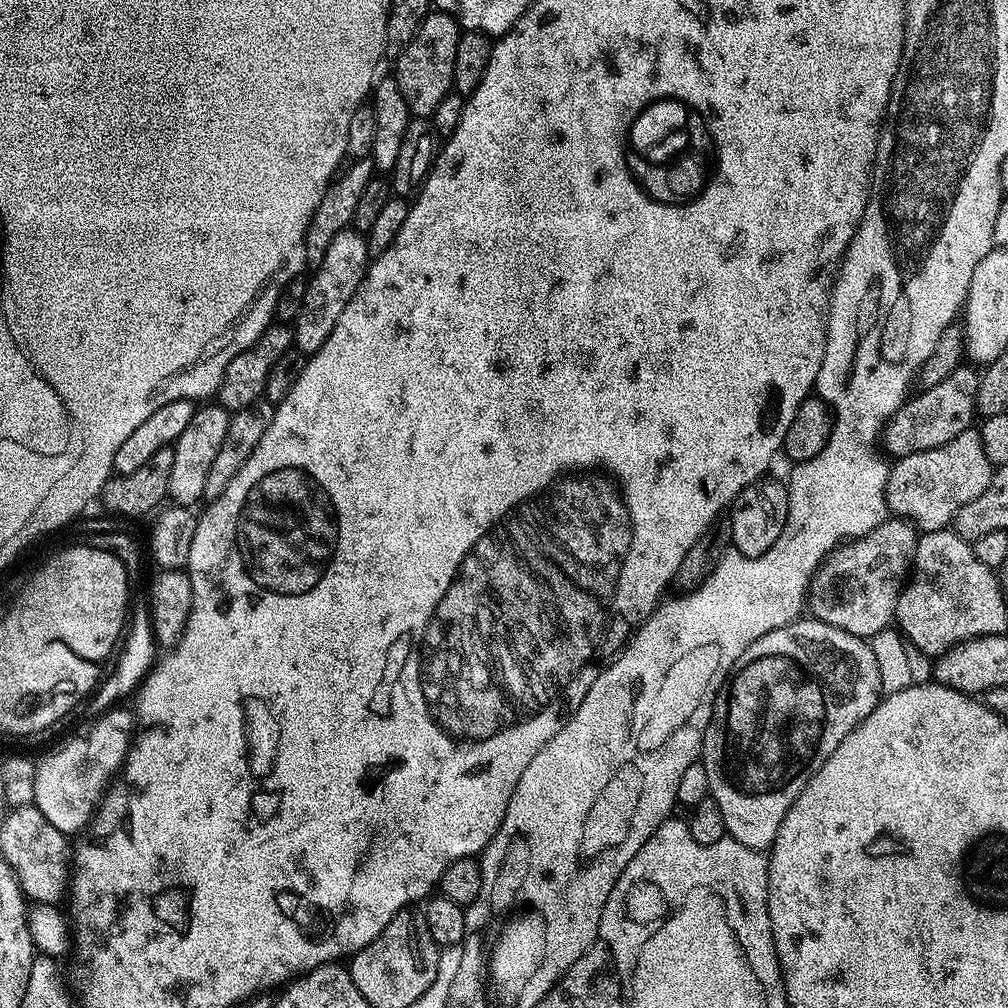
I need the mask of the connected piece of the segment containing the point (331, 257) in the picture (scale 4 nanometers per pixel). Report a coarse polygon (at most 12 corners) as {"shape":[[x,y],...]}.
{"shape":[[352,226],[334,234],[291,325],[295,351],[330,338],[370,263]]}

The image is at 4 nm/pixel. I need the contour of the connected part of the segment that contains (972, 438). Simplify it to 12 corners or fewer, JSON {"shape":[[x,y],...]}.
{"shape":[[975,427],[899,457],[884,497],[921,533],[990,486]]}

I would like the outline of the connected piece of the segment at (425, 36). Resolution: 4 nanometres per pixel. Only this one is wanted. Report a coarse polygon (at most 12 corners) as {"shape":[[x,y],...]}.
{"shape":[[428,13],[395,57],[416,118],[453,91],[461,27]]}

